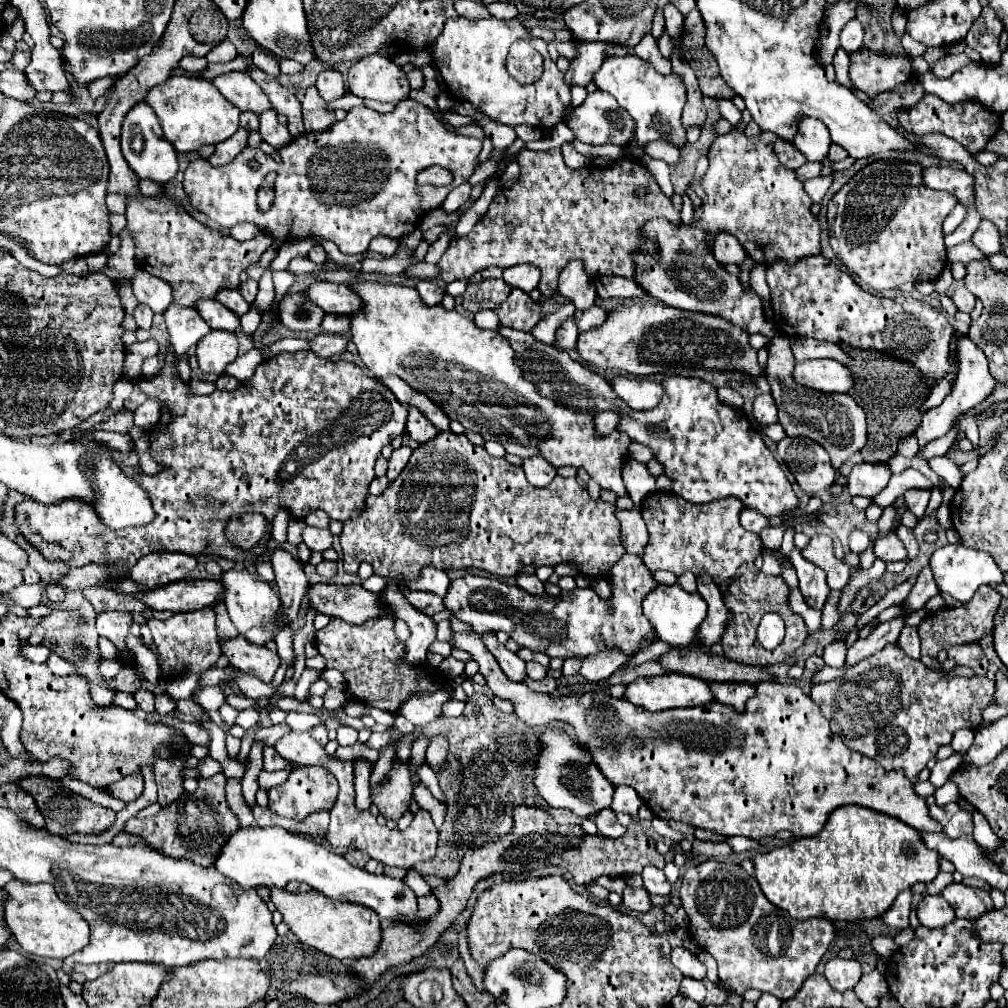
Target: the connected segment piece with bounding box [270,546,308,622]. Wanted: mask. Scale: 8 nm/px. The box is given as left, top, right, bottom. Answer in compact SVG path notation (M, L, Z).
M278 546L270 552L270 564L276 574L276 586L280 590L282 610L286 618L292 622L298 614L302 596L306 594L306 588L308 588L302 562L294 558L290 552L286 552L282 546Z

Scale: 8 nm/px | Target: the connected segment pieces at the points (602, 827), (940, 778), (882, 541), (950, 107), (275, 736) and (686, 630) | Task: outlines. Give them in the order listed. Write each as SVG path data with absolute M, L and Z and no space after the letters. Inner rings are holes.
M602 810L602 812L594 818L594 822L596 822L596 826L598 826L598 832L600 832L602 836L608 836L608 838L620 838L620 836L626 832L626 828L624 828L622 824L618 824L616 814L614 814L612 810Z
M954 754L954 756L948 758L948 760L938 760L936 766L934 766L932 772L930 772L930 782L932 782L936 788L940 788L940 786L950 778L950 774L958 770L958 760L960 760L960 758L962 758L962 754Z
M888 534L884 538L876 538L874 554L884 562L908 562L908 552L896 534Z
M926 94L914 108L908 110L910 114L910 124L912 124L912 132L916 136L924 136L930 132L940 132L956 142L960 142L970 154L978 154L984 150L986 142L990 138L994 138L1000 130L1000 116L982 108L980 104L974 102L964 102L964 104L946 104L944 100L940 100L934 94Z
M282 722L282 724L278 724L278 726L262 728L262 730L256 734L256 740L264 742L264 744L268 744L268 746L274 746L280 738L286 736L286 732L290 732L290 728L288 728L286 722Z
M658 584L654 590L648 592L648 596L642 602L644 606L644 616L650 620L656 636L672 646L688 646L696 644L696 630L698 624L706 616L706 602L702 600L700 594L688 594L684 592L678 584L668 586L668 584Z

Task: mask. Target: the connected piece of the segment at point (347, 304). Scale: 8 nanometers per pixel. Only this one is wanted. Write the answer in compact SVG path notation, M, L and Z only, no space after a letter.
M316 282L306 290L306 294L328 314L354 314L364 308L362 298L346 284Z

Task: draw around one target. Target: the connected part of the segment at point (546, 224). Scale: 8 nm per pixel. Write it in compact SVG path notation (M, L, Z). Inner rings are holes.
M560 148L534 152L534 150L522 150L516 154L516 162L520 164L520 178L510 186L502 188L498 196L488 206L488 212L476 222L470 234L466 236L454 236L448 250L438 262L440 268L440 280L442 282L454 282L470 278L472 274L488 268L508 268L514 264L530 262L542 270L540 278L540 292L546 298L552 298L558 294L558 276L568 266L570 260L580 260L584 264L586 274L594 280L600 276L622 276L622 278L636 278L636 256L652 256L660 258L660 248L656 240L650 240L642 234L642 226L652 218L666 218L672 224L680 224L680 212L674 210L672 200L666 198L656 184L654 176L646 170L640 158L636 156L620 156L610 166L598 168L594 164L582 166L582 168L568 168L564 164ZM638 188L646 188L644 198L636 194Z

